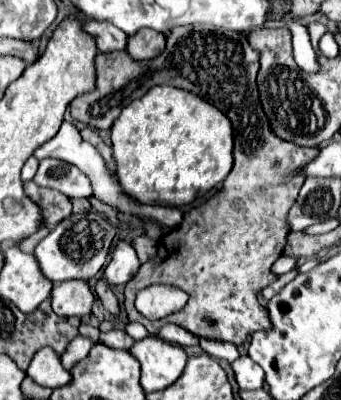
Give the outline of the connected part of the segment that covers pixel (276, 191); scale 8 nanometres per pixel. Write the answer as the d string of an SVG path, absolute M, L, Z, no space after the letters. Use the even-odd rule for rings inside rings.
M177 26L167 36L167 48L163 54L159 54L153 60L137 62L133 60L125 50L121 52L99 52L95 58L95 88L91 92L85 92L77 96L71 102L71 116L91 128L97 130L109 130L119 116L119 112L131 104L133 100L147 94L149 88L157 84L169 84L175 88L189 90L213 106L217 106L225 116L233 122L235 130L235 164L229 176L225 178L221 190L213 194L205 204L199 208L193 208L183 216L183 222L171 230L167 236L163 236L163 246L167 250L167 258L163 262L161 254L157 254L155 260L149 260L139 268L139 272L125 284L125 310L129 314L129 322L139 322L145 328L149 328L149 334L157 334L159 328L167 322L173 322L189 332L193 332L199 338L217 338L231 342L235 346L241 346L247 336L251 336L257 330L271 328L271 320L267 314L267 308L263 308L257 300L257 294L263 286L267 286L271 280L275 280L275 274L271 272L271 264L281 256L283 246L287 242L287 226L285 218L295 204L297 194L303 186L303 180L289 180L283 186L283 176L291 176L295 168L301 168L307 160L313 160L317 156L317 148L301 148L295 144L287 144L285 140L279 140L267 122L265 112L261 110L259 92L255 84L255 76L259 70L259 50L251 48L247 44L247 38L241 32L227 30L227 28L205 28L205 26ZM151 284L173 284L189 294L189 302L175 314L169 314L161 320L147 320L135 310L135 294Z

